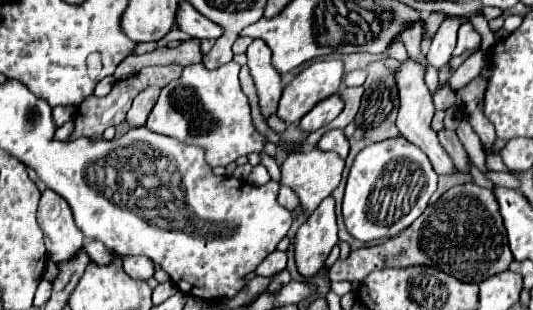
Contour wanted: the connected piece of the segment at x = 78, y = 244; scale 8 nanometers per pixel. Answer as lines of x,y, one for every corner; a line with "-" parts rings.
45,190
37,210
37,222
45,234
45,246
49,260
65,262
73,258
85,242
83,232
75,226
69,204
61,200
53,190

